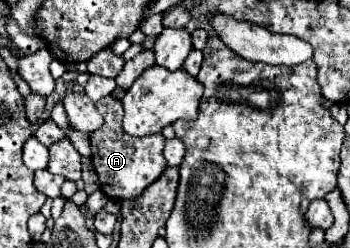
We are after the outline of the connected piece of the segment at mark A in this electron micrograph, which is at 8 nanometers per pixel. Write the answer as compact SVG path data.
M111 94L101 98L97 102L97 110L103 114L105 124L89 134L91 140L91 150L93 150L93 168L99 176L99 186L101 190L113 198L113 200L133 200L137 198L151 182L155 182L163 170L167 168L167 162L163 158L163 146L165 146L165 136L163 134L151 134L143 138L135 138L123 132L123 104L121 100L113 98Z

